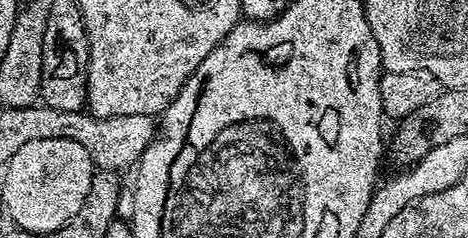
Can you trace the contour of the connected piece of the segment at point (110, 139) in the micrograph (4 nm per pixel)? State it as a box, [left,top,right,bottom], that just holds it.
[49,107,156,173]

